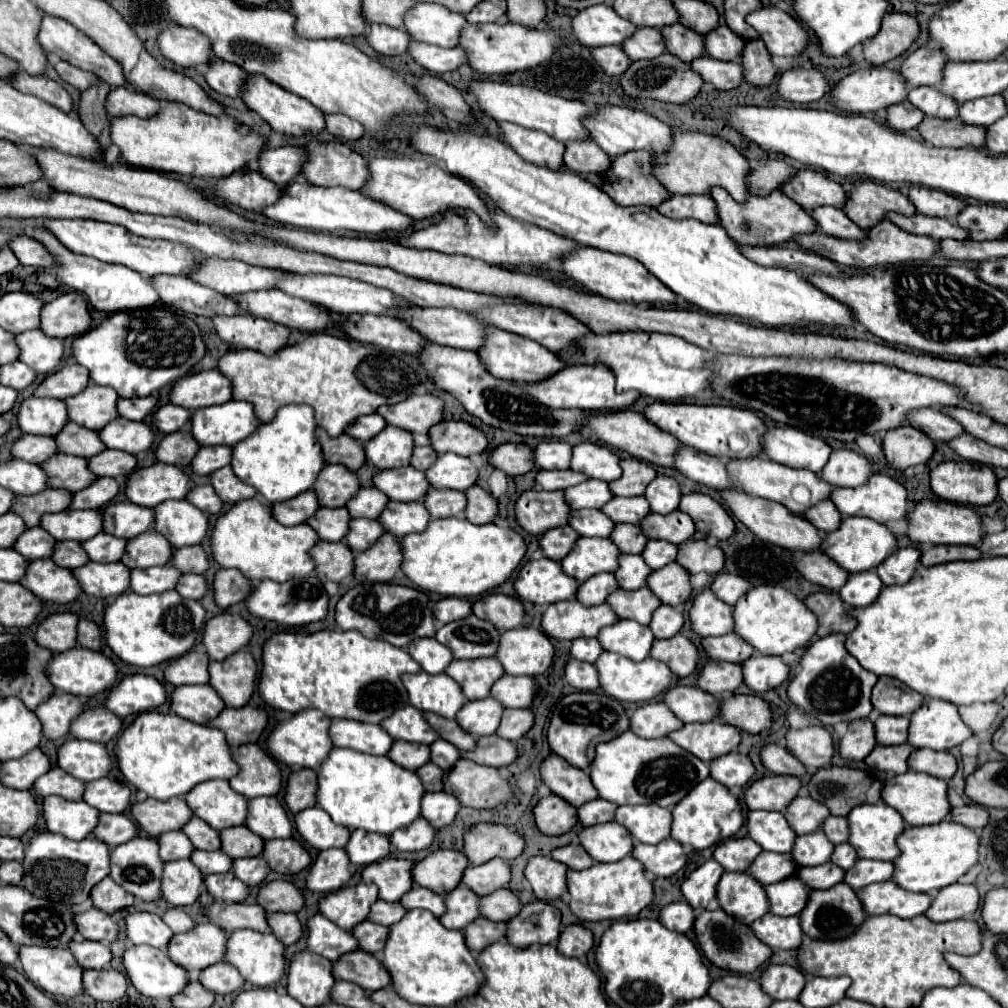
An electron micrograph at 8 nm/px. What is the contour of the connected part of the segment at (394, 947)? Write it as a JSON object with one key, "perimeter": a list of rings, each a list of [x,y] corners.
{"perimeter":[[[410,909],[400,923],[390,925],[380,961],[390,973],[390,987],[396,995],[414,1005],[450,1007],[458,999],[474,995],[484,983],[484,975],[466,947],[462,931],[442,927],[442,923],[424,909]]]}

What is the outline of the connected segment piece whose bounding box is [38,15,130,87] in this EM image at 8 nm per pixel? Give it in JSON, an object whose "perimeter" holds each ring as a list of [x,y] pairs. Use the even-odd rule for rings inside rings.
{"perimeter":[[[46,15],[46,17],[42,19],[42,27],[40,27],[38,39],[40,39],[40,45],[42,45],[48,53],[54,53],[54,55],[58,55],[58,57],[64,59],[64,61],[74,63],[74,67],[80,67],[80,69],[84,69],[84,71],[90,71],[90,73],[98,75],[100,79],[104,79],[106,83],[110,83],[110,85],[114,85],[114,87],[120,87],[120,85],[130,87],[130,83],[128,83],[126,77],[124,77],[122,65],[120,65],[116,59],[112,59],[110,55],[106,55],[90,37],[86,37],[82,31],[78,31],[74,25],[66,23],[64,19]]]}

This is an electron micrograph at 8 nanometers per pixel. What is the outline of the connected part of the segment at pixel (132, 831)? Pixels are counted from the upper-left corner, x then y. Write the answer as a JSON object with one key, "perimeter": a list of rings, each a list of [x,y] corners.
{"perimeter":[[[100,813],[100,825],[96,825],[92,837],[108,843],[110,847],[116,847],[136,837],[136,825],[128,815]]]}

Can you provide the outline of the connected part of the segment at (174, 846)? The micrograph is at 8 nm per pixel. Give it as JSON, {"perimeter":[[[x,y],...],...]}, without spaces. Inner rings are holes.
{"perimeter":[[[166,831],[164,835],[158,835],[156,841],[158,841],[158,847],[160,847],[160,857],[164,861],[188,859],[190,853],[194,851],[190,839],[182,831]]]}

